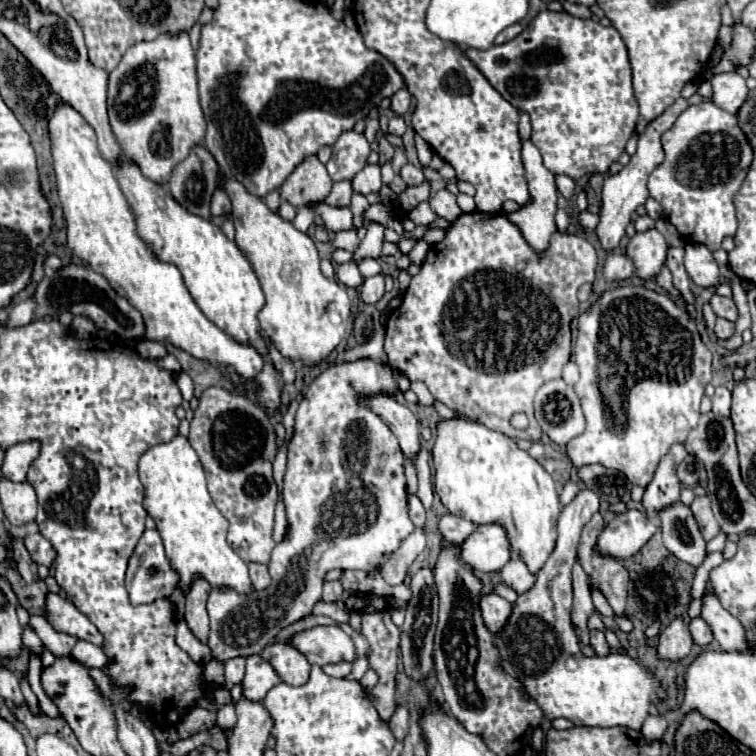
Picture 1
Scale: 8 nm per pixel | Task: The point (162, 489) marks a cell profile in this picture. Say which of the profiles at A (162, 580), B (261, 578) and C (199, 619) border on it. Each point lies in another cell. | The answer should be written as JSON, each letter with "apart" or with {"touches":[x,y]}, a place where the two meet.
{"A":{"touches":[167,555]},"B":{"touches":[249,575]},"C":{"touches":[199,575]}}

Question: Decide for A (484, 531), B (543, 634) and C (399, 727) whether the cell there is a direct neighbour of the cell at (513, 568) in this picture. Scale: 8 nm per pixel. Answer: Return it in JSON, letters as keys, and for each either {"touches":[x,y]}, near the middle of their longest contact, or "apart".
{"A":{"touches":[506,563]},"B":{"touches":[531,586]},"C":"apart"}

